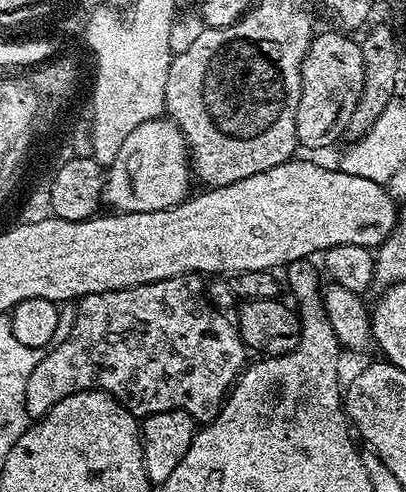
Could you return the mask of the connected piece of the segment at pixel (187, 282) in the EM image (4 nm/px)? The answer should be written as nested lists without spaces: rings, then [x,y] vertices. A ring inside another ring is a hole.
[[[175,275],[121,291],[85,295],[79,300],[77,307],[80,308],[68,336],[44,353],[30,374],[25,403],[29,420],[40,419],[50,408],[58,405],[58,401],[74,393],[95,389],[114,396],[131,415],[137,417],[185,410],[191,413],[197,424],[211,423],[246,366],[246,348],[237,324],[233,320],[231,323],[221,308],[212,306],[202,287],[194,280],[187,275]]]

